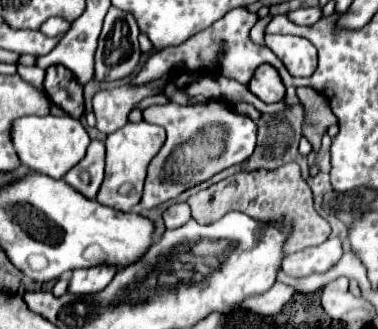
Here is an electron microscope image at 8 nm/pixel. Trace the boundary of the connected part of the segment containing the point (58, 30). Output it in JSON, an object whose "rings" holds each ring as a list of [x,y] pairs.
{"rings":[[[51,17],[49,21],[45,21],[43,25],[41,25],[41,33],[43,35],[47,35],[47,37],[57,37],[57,35],[61,35],[61,33],[65,33],[69,29],[69,23],[65,21],[65,19],[61,19],[61,17]]]}

